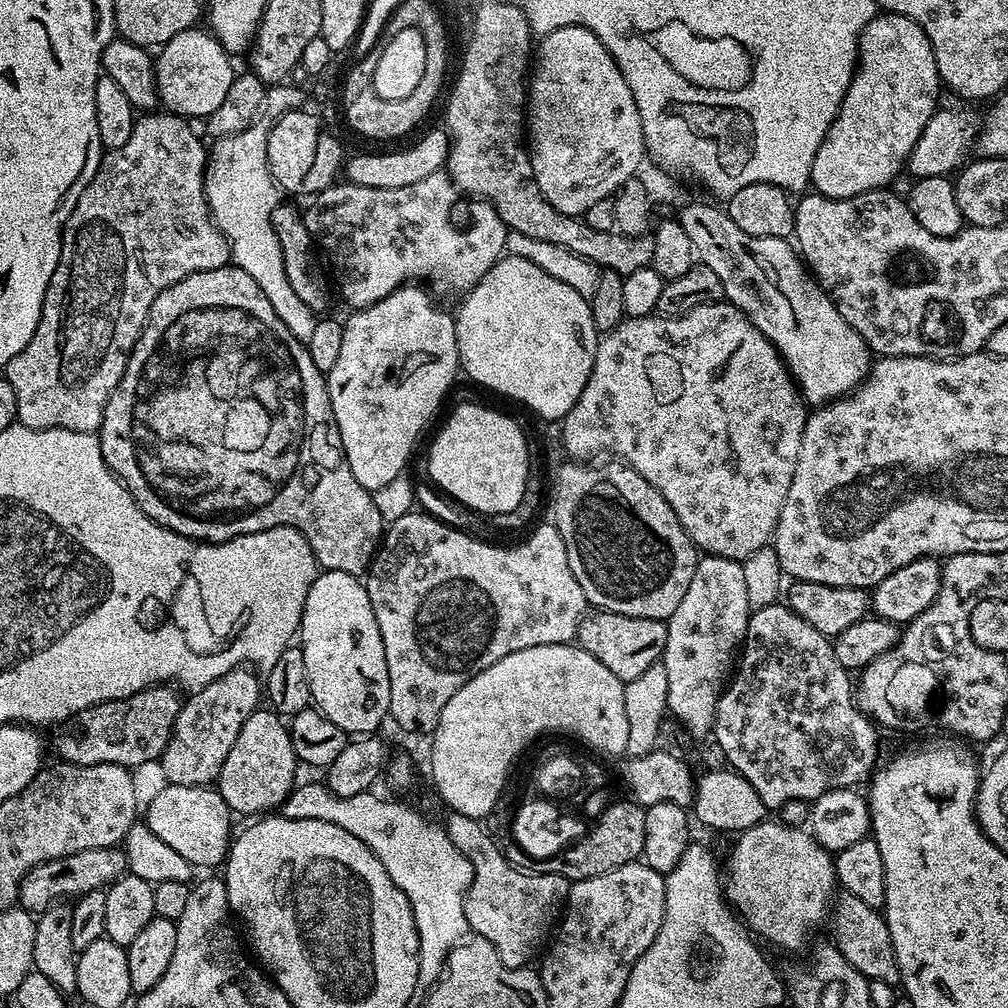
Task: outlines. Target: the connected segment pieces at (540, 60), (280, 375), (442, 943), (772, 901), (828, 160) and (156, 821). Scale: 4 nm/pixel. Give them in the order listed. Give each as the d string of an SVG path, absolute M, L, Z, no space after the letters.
M562 26L543 36L535 45L534 63L531 65L530 79L526 84L526 144L530 149L532 169L534 178L538 182L538 190L542 190L546 202L550 202L554 210L567 216L583 217L584 212L590 210L590 206L594 206L594 202L609 199L613 194L619 192L623 184L639 173L636 171L639 170L640 163L646 160L646 149L642 134L642 118L638 114L638 102L634 102L634 94L630 94L630 86L626 86L626 78L622 78L622 70L618 70L606 46L602 46L602 42L598 42L598 38L590 30L582 26Z
M235 266L192 272L154 298L154 306L150 306L150 314L144 323L138 348L138 356L144 359L144 364L129 362L126 366L114 394L110 394L106 402L104 420L98 433L100 449L108 468L126 485L128 493L136 499L136 505L154 522L178 534L189 536L191 540L203 540L209 544L221 544L236 536L271 528L295 528L306 538L321 569L363 577L380 546L386 531L386 521L382 518L372 493L366 491L358 478L354 478L354 470L350 470L350 462L346 462L342 438L336 425L334 410L330 406L325 373L314 366L305 341L294 338L294 334L286 330L282 318L274 314L274 306L270 306L270 298L262 294L258 282L254 282L254 278L246 274L246 270Z
M327 783L308 784L300 792L303 815L310 820L334 822L342 830L350 830L354 838L366 842L370 850L386 866L386 874L394 878L398 890L406 894L420 943L417 989L430 990L444 970L444 960L455 944L469 935L464 899L470 890L472 864L454 842L450 842L447 831L420 812L383 800L369 790L350 797L336 796Z
M765 818L760 824L750 826L739 833L735 840L736 845L728 856L728 876L726 872L722 884L724 899L746 925L749 933L755 934L765 945L773 944L784 952L798 951L807 942L808 932L814 931L823 920L825 923L826 913L837 895L838 881L833 853L823 848L812 837L811 831L804 829L803 832L792 824L779 824L772 818Z
M884 12L883 14L876 15L866 25L860 35L860 50L856 62L856 73L852 75L852 81L846 90L846 98L842 98L842 106L838 110L838 114L826 134L826 138L822 138L822 146L818 146L818 154L814 154L814 166L812 167L812 179L810 181L811 187L819 195L828 196L831 200L850 198L863 192L875 192L877 190L887 189L891 185L888 183L899 172L903 173L905 171L908 156L914 150L914 146L918 142L922 130L926 130L926 122L930 122L930 118L938 111L938 105L941 103L941 101L939 102L940 92L942 93L942 85L936 59L934 58L934 50L930 46L930 38L926 38L922 26L918 26L918 22L914 22L910 18L899 16L897 12Z
M167 783L165 788L146 807L149 830L158 834L170 850L182 854L186 862L197 869L223 865L233 839L234 813L222 794L212 786L178 786Z

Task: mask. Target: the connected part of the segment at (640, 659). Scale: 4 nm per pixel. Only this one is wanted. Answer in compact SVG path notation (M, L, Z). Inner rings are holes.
M592 610L580 621L580 631L578 633L579 647L586 650L586 654L594 654L610 674L614 674L622 681L638 678L645 670L650 670L650 666L661 663L661 656L666 650L667 626L665 621L654 618L630 618L626 614L614 614L603 610Z

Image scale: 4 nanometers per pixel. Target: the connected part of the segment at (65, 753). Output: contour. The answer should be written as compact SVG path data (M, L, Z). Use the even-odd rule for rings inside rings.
M163 683L144 688L125 700L107 700L90 706L82 713L84 725L77 732L57 734L56 752L60 755L57 757L65 764L117 764L129 770L148 761L159 761L170 742L174 722L180 713L182 696L179 694L175 687Z

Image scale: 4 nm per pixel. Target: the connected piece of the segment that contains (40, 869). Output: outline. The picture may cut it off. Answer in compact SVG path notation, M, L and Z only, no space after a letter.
M123 847L95 848L78 854L63 856L57 860L44 862L34 866L22 878L20 883L19 907L28 912L39 914L45 912L51 904L68 902L73 898L82 896L86 892L98 892L122 879L128 872L128 859Z

